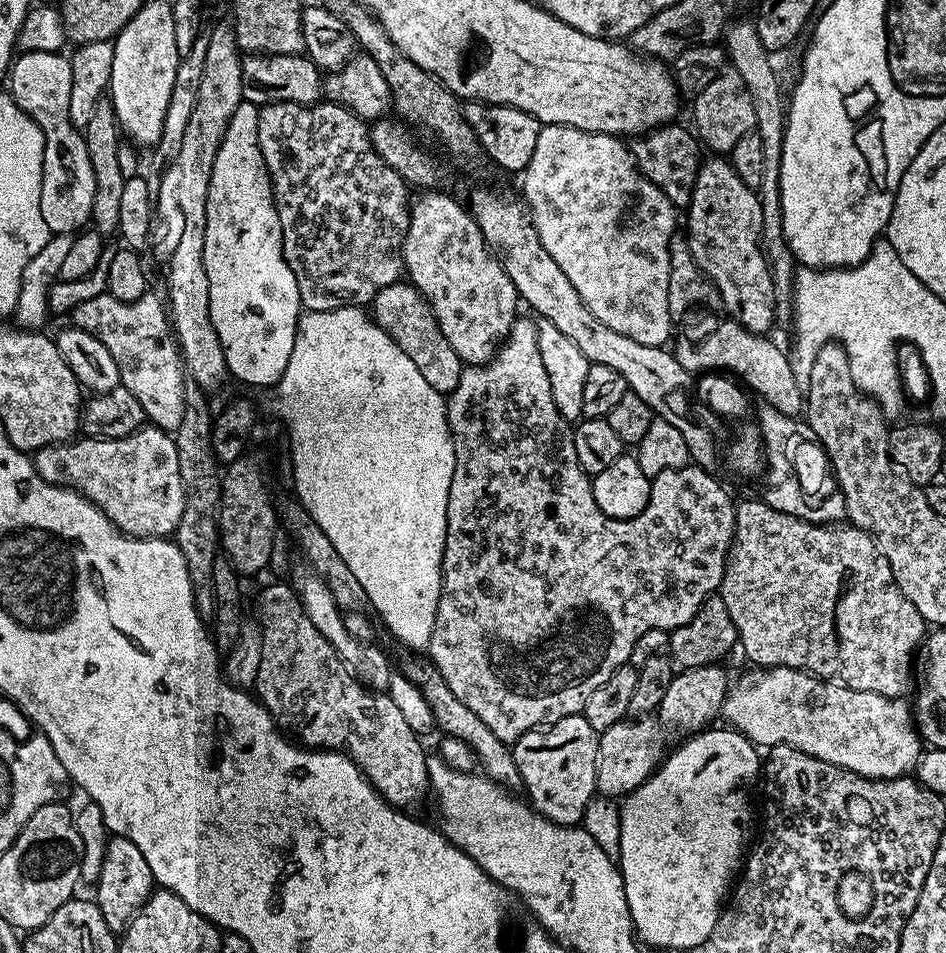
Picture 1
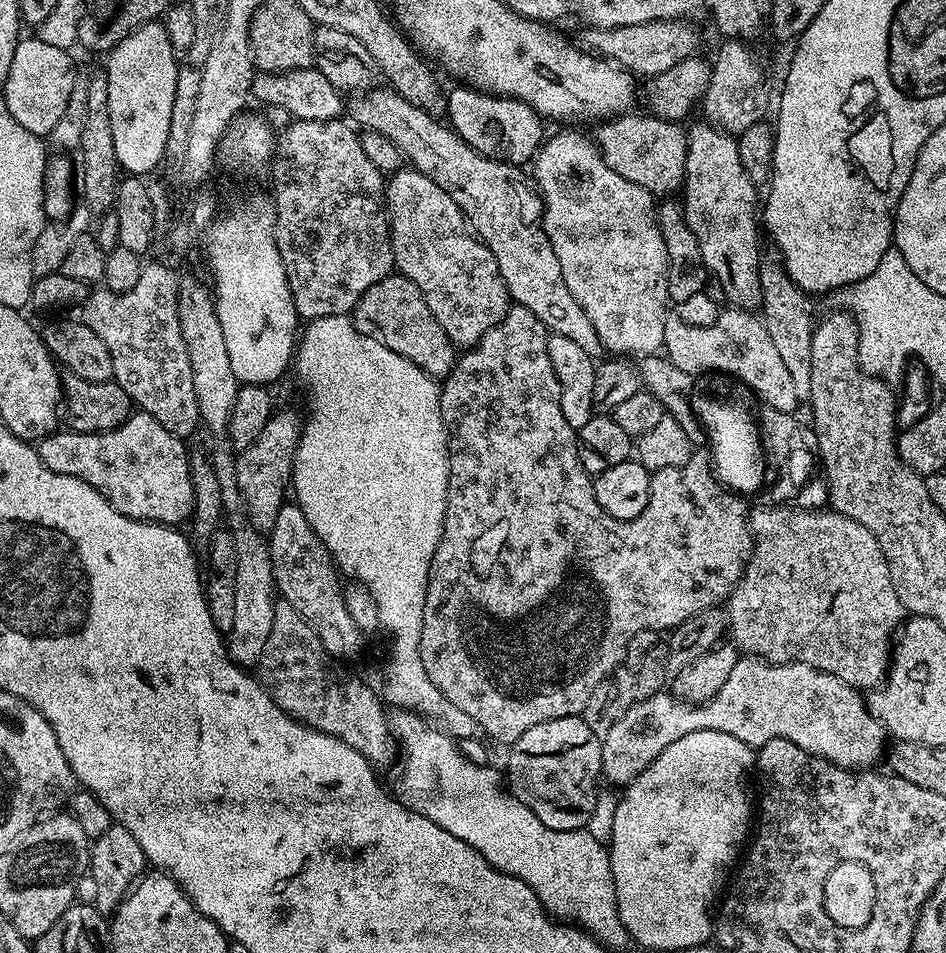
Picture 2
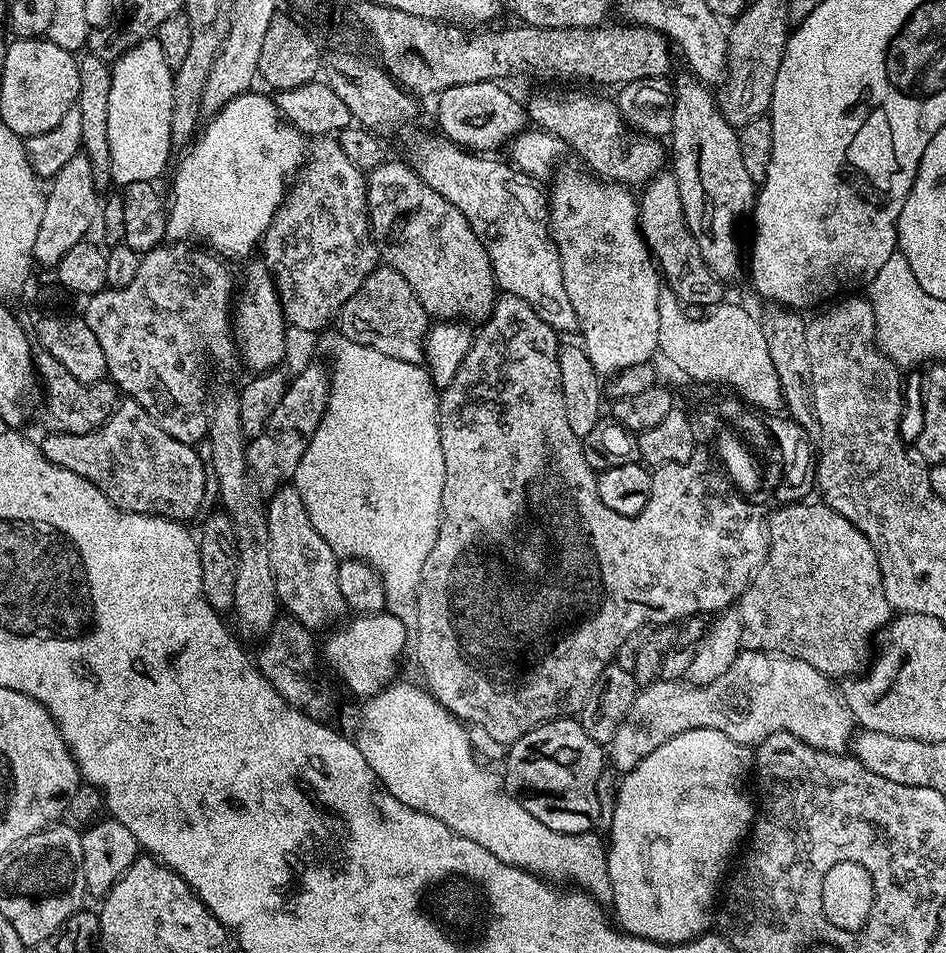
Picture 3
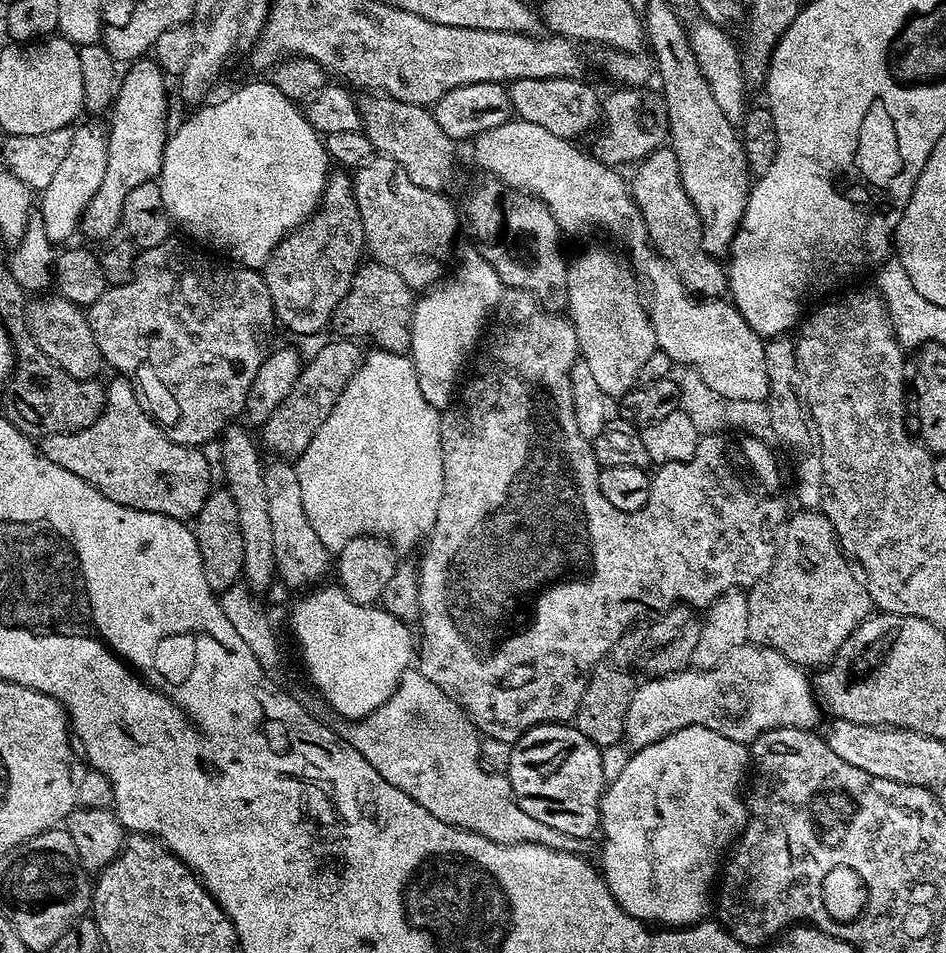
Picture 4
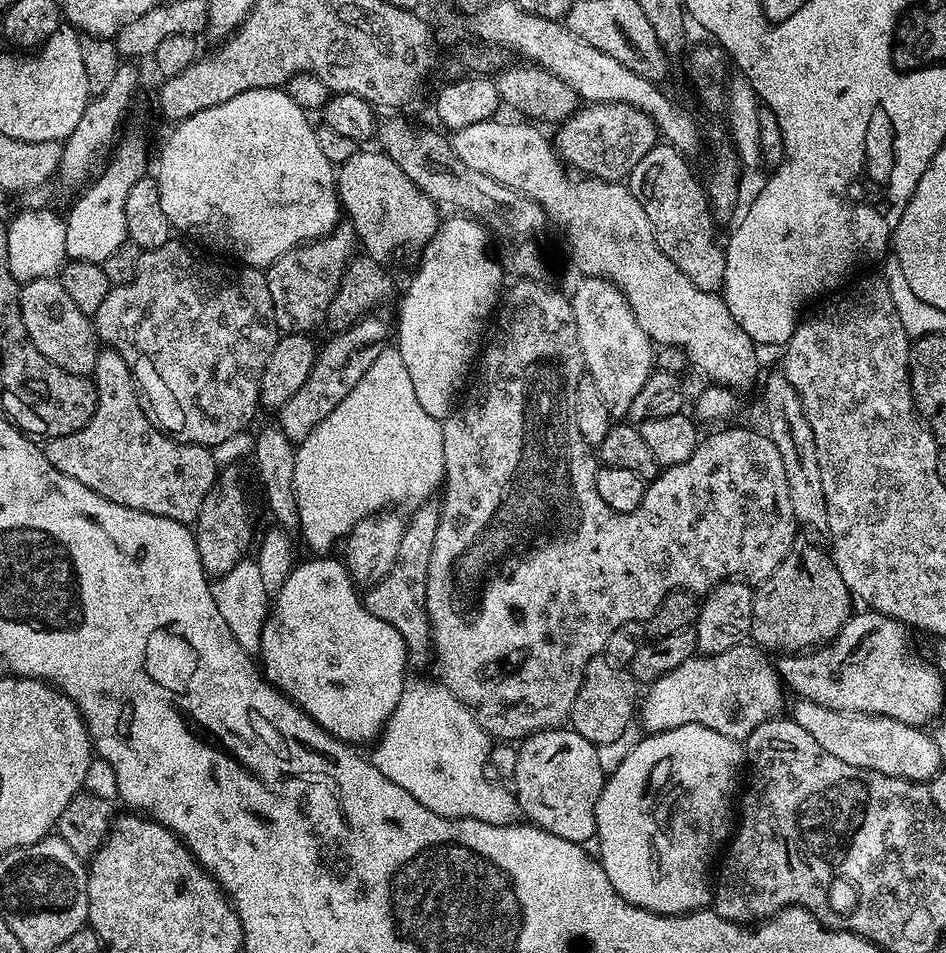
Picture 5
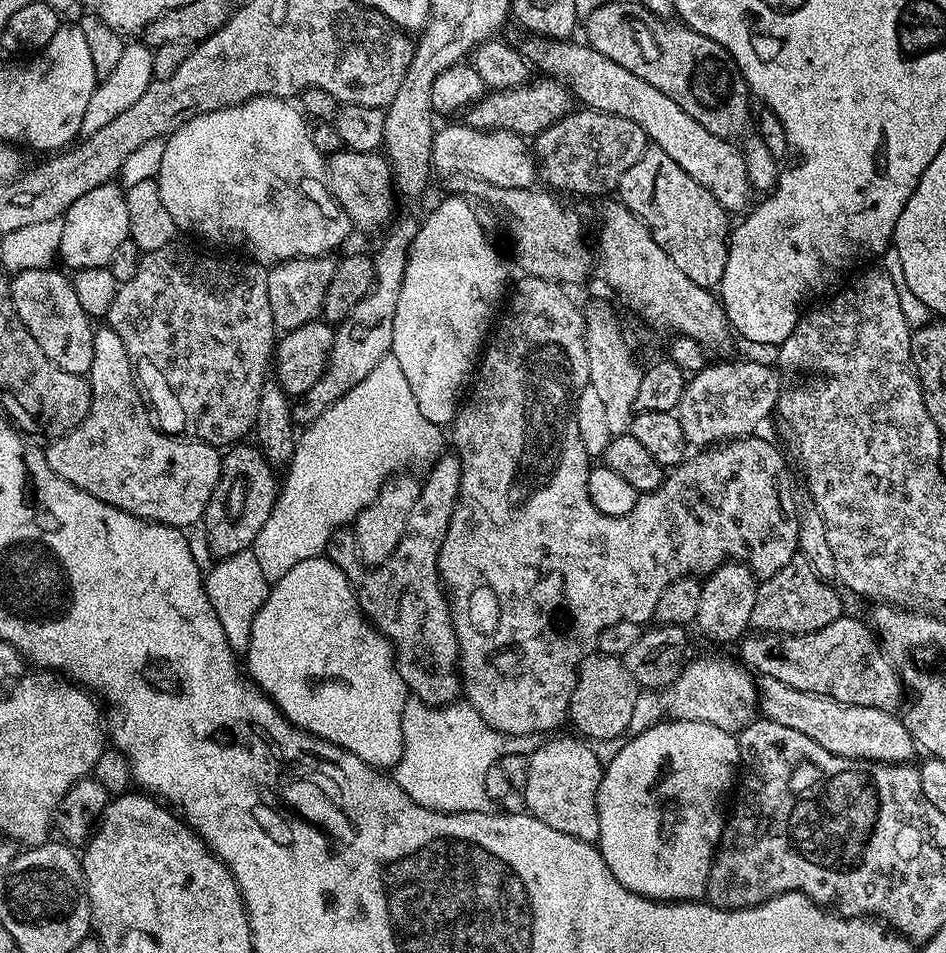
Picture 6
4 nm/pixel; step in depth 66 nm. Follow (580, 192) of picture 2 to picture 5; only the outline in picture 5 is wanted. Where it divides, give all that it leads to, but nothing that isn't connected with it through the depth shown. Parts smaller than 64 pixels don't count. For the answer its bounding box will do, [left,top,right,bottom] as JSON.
[570,276,654,418]

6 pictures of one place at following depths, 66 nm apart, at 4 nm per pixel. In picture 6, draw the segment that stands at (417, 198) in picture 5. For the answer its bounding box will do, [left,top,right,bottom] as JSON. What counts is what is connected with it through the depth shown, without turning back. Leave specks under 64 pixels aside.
[326,150,398,232]

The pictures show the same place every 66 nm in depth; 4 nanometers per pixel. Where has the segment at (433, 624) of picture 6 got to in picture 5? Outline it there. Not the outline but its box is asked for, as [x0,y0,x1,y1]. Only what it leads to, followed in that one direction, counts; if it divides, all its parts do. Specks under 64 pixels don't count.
[362,502,440,669]

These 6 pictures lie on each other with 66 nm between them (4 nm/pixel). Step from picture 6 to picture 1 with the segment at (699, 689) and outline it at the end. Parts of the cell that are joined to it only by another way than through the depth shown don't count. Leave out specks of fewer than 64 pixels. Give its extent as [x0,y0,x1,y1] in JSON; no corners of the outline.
[596,668,922,798]

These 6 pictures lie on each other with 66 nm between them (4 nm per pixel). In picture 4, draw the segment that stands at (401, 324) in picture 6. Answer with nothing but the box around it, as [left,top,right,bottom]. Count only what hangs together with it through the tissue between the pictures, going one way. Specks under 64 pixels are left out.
[410,247,504,410]

